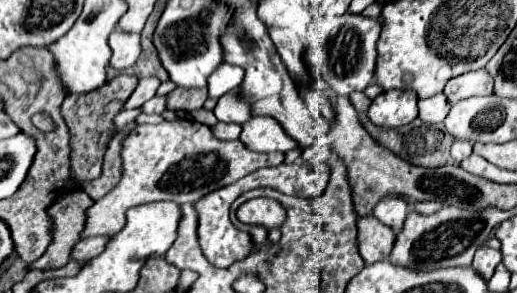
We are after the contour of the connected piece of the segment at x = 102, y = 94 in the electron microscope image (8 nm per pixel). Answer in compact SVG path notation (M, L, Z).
M120 73L110 83L104 83L104 87L98 87L96 91L84 93L84 95L68 95L62 103L62 117L66 119L66 125L70 127L70 145L72 145L72 173L80 181L92 181L100 177L102 173L102 159L104 151L108 147L110 137L114 135L114 117L122 111L124 103L132 95L132 91L138 85L138 77Z

